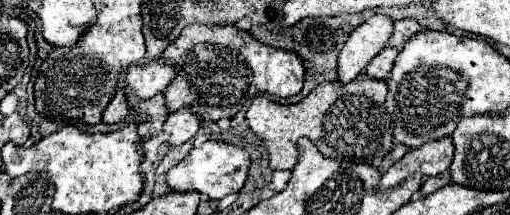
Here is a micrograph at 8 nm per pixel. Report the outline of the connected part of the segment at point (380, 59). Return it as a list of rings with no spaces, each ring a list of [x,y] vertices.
[[[385,48],[381,54],[377,54],[373,60],[371,60],[371,64],[367,66],[367,76],[373,76],[373,78],[377,78],[377,80],[387,80],[389,78],[389,72],[391,72],[391,68],[393,68],[393,62],[395,62],[395,58],[397,58],[397,54],[399,54],[399,50],[395,48]]]

